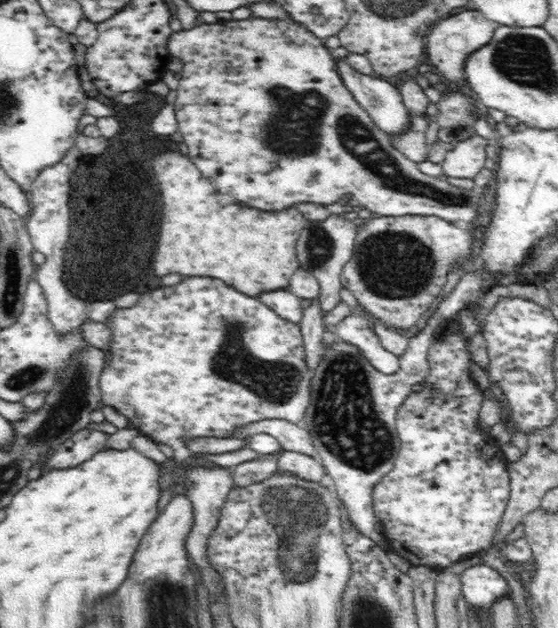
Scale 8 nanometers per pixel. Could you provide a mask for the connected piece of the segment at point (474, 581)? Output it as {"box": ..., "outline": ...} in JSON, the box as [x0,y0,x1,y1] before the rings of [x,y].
{"box":[460,565,508,609],"outline":[[[474,565],[460,575],[461,595],[467,604],[479,609],[491,605],[508,593],[506,579],[488,565]]]}

